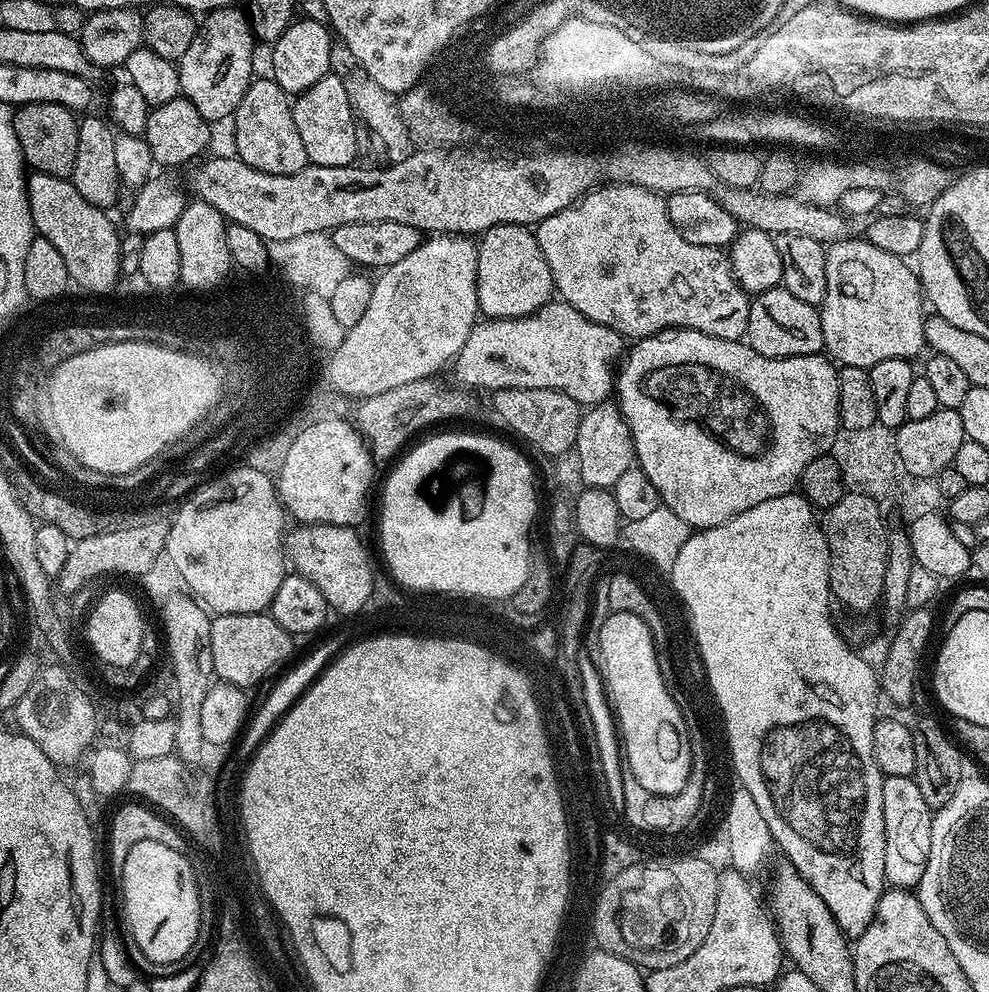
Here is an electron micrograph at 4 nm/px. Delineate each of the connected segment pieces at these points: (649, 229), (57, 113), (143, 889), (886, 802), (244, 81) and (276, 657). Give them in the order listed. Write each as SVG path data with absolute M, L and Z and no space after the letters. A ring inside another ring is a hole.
M608 182L585 192L558 214L550 214L535 225L534 231L559 299L574 306L590 322L598 322L625 338L653 336L667 328L693 328L723 340L740 340L747 333L750 296L734 278L727 251L686 242L670 222L668 202L661 193Z
M38 102L22 104L15 109L12 125L18 138L18 146L24 155L25 165L37 172L45 172L63 180L69 179L74 170L74 157L78 155L78 126L80 120L77 113L66 106L58 106L54 102Z
M138 842L118 875L124 880L123 919L138 942L138 950L153 962L178 962L198 939L200 903L192 892L191 864L162 842Z
M904 775L885 776L882 792L882 818L886 834L886 866L884 879L893 888L912 890L926 874L926 862L930 858L930 834L932 817L930 806L926 806L915 777Z
M243 7L219 8L199 21L194 42L190 42L186 54L182 54L178 71L183 99L191 102L202 118L217 122L235 113L238 102L242 102L242 94L246 94L254 79L252 44L252 23Z
M267 611L254 614L216 614L210 626L210 654L214 654L214 676L217 681L251 690L275 668L283 669L292 656L294 638Z

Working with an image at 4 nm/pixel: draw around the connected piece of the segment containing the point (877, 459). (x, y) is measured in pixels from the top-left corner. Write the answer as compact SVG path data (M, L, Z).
M875 424L866 430L846 430L841 428L837 432L832 451L830 453L838 462L842 470L842 478L847 491L857 492L883 498L883 496L896 496L900 503L900 512L905 516L905 521L912 521L914 518L922 518L922 514L930 514L937 511L937 497L928 496L925 481L913 479L912 484L904 488L906 473L904 465L900 462L900 456L896 450L896 438L891 428L884 428L881 424Z

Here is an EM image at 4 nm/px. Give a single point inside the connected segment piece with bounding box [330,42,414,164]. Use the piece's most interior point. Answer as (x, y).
(379, 108)

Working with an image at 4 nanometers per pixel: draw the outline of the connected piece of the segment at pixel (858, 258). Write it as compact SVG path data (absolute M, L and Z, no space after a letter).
M867 238L835 240L827 245L826 298L818 305L822 322L824 352L837 365L849 368L873 368L886 358L912 360L920 351L925 351L924 321L926 319L926 297L920 287L920 277L907 259L895 256L886 250L878 250Z

